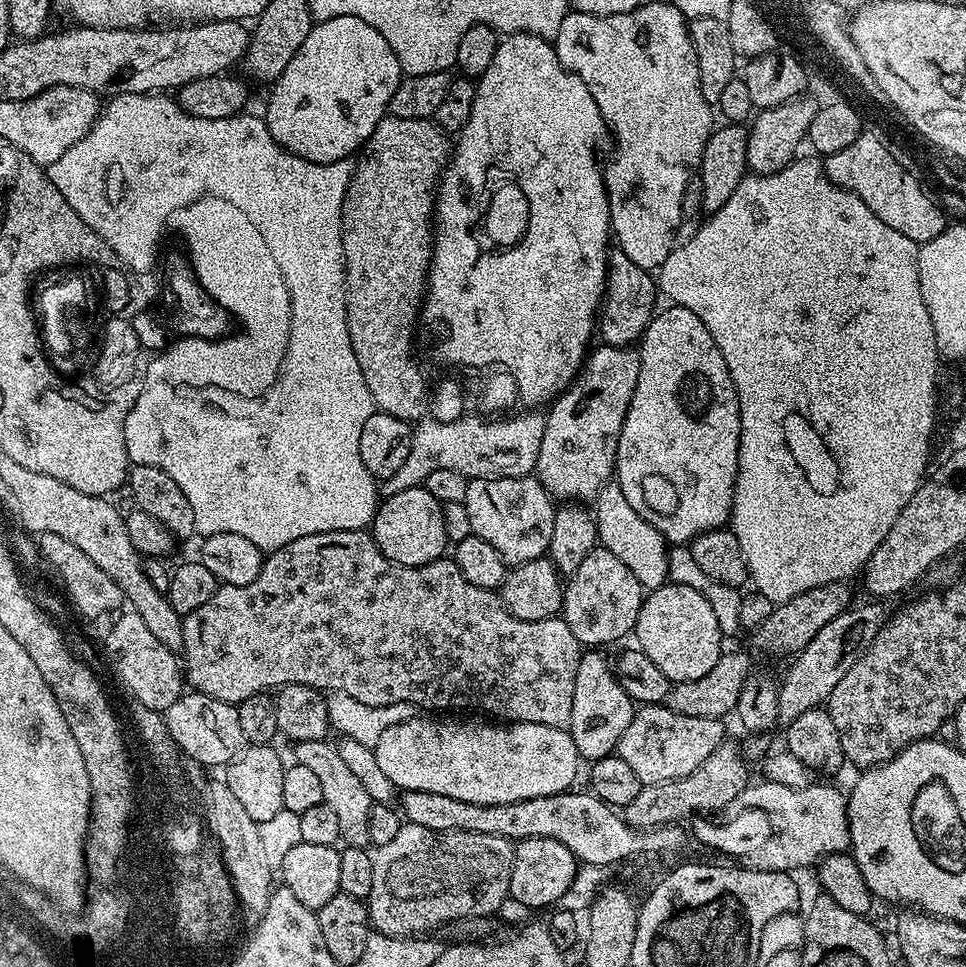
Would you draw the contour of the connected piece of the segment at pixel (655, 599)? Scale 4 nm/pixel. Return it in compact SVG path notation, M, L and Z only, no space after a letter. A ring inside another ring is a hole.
M669 582L645 595L634 629L635 636L640 643L637 644L639 651L645 652L670 682L702 678L722 654L718 618L714 618L710 602L706 602L704 595L694 590L694 586L685 584Z

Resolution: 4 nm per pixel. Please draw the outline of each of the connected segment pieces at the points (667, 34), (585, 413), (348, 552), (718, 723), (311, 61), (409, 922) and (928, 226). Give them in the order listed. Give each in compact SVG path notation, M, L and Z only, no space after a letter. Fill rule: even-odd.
M641 3L639 8L630 10L626 14L614 14L613 16L591 16L585 12L569 11L564 17L562 27L554 41L554 47L558 54L558 62L568 72L573 72L590 90L594 102L598 102L598 110L602 114L605 125L610 129L610 136L616 139L616 157L609 164L603 165L604 189L608 195L608 209L610 210L611 235L618 243L619 251L630 258L630 262L649 270L659 270L671 254L674 245L677 243L676 227L682 223L682 194L686 190L686 182L693 179L694 169L699 165L702 158L702 150L706 142L712 136L714 123L712 124L713 105L702 98L702 86L698 78L698 58L694 54L694 46L690 42L688 33L688 20L682 18L681 13L675 11L671 3L648 4Z
M601 343L599 347L593 347L589 351L580 375L569 384L568 389L552 401L544 416L542 446L538 449L538 462L534 475L556 502L595 501L602 486L613 479L616 470L618 438L622 434L622 422L626 422L626 410L630 406L630 398L634 398L634 386L638 386L640 354L632 346L619 348Z
M342 530L341 532L327 532L326 534L310 534L298 538L294 542L290 542L284 548L279 548L278 551L271 553L263 561L260 573L254 582L249 585L230 585L225 584L217 587L214 598L210 598L210 602L205 602L203 606L198 606L198 610L191 612L189 616L183 617L184 622L184 647L182 649L182 668L186 673L186 680L192 683L191 687L195 691L200 692L204 696L210 698L218 698L218 702L226 702L239 706L242 701L251 696L259 696L267 693L269 690L279 690L285 684L301 684L302 686L310 686L318 688L325 694L333 692L345 692L350 694L350 698L358 698L358 702L362 702L366 706L390 706L391 704L414 704L417 709L424 708L477 708L480 713L488 718L495 718L500 722L515 722L517 724L541 724L542 726L554 726L555 728L567 729L570 722L570 710L574 706L574 678L578 670L578 662L582 655L582 645L578 642L578 638L574 638L574 633L570 631L570 626L566 626L563 618L553 618L551 620L539 620L538 622L526 622L522 618L514 618L514 614L510 614L506 610L506 606L500 600L499 595L491 588L483 588L482 586L474 586L474 582L466 582L466 578L462 574L462 570L458 570L455 559L441 558L423 564L417 568L410 566L402 566L395 564L390 558L386 558L386 554L382 554L382 550L378 550L378 546L372 541L372 533L368 530L355 532L354 530Z
M640 706L632 713L630 726L618 742L615 755L628 763L638 774L641 785L661 784L678 778L686 778L719 744L725 743L723 719L690 718L686 714L674 714L666 706Z
M338 17L328 21L313 23L306 42L298 46L298 54L290 58L286 70L271 85L272 93L268 96L268 129L270 134L286 150L306 158L310 162L329 164L355 157L364 141L374 134L378 122L388 112L390 98L398 90L402 73L390 42L361 18Z
M401 823L401 828L372 856L374 882L370 886L368 923L387 936L420 938L455 920L476 920L488 916L509 899L510 874L514 862L513 841L494 834L474 834L466 830L435 832L426 826Z
M868 130L861 131L860 136L846 146L846 150L823 157L822 163L824 173L832 179L832 183L858 194L858 198L862 198L862 202L866 202L866 206L870 206L870 210L886 222L886 226L898 230L898 234L906 234L906 238L919 245L942 234L940 224L944 224L944 220L940 220L940 211L924 200L919 179L900 165L899 158L888 149L882 137Z

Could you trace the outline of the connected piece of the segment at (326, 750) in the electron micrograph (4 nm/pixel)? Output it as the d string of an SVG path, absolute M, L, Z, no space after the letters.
M319 740L296 744L294 750L295 763L307 766L319 778L323 804L330 806L330 810L334 810L334 815L338 817L341 841L353 848L364 848L368 840L368 815L374 811L374 805L370 794L366 794L366 789L362 787L362 782L358 782L357 776L347 768L346 762L342 762L339 747L328 740Z

